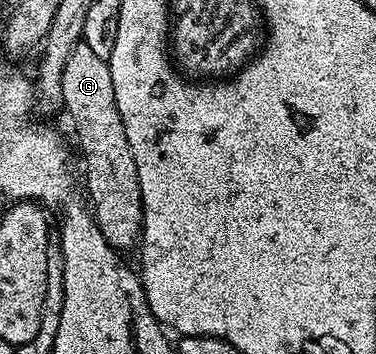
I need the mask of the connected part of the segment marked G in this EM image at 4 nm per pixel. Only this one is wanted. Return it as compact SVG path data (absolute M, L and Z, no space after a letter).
M84 41L73 46L67 57L67 65L63 65L61 107L69 114L69 119L73 122L73 131L77 134L81 155L85 158L85 187L89 190L87 203L91 208L93 220L99 225L106 242L110 243L112 247L116 247L118 252L125 253L128 247L136 248L141 238L143 220L141 218L141 190L135 169L135 157L131 153L131 145L127 145L127 133L123 129L123 121L119 117L115 105L109 60L95 57L95 53L91 53L91 49Z

